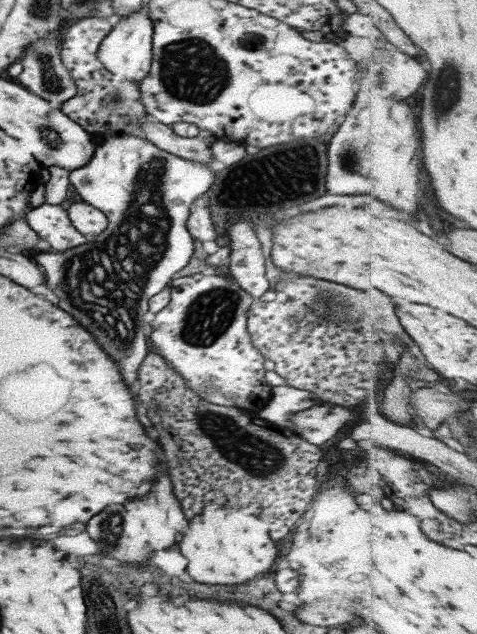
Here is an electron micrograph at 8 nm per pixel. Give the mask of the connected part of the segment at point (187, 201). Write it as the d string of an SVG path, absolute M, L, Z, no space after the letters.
M110 135L96 146L87 165L70 172L70 185L77 191L77 200L100 209L108 217L107 227L97 236L89 235L92 241L80 245L79 249L73 247L63 253L37 253L33 257L45 273L47 287L59 299L57 307L73 315L79 325L95 337L103 351L119 365L123 381L129 387L135 385L137 371L148 354L143 317L148 311L149 298L167 288L174 275L189 263L193 255L193 237L186 223L191 204L199 195L206 193L215 181L212 166L211 163L189 161L167 153L145 138Z

